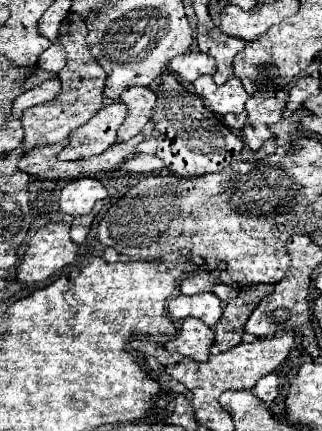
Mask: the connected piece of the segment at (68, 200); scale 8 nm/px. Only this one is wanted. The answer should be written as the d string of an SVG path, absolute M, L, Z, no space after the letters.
M79 178L79 180L69 182L63 188L59 210L73 218L87 216L91 214L95 202L103 200L105 196L107 196L107 190L103 188L103 184L97 178Z

